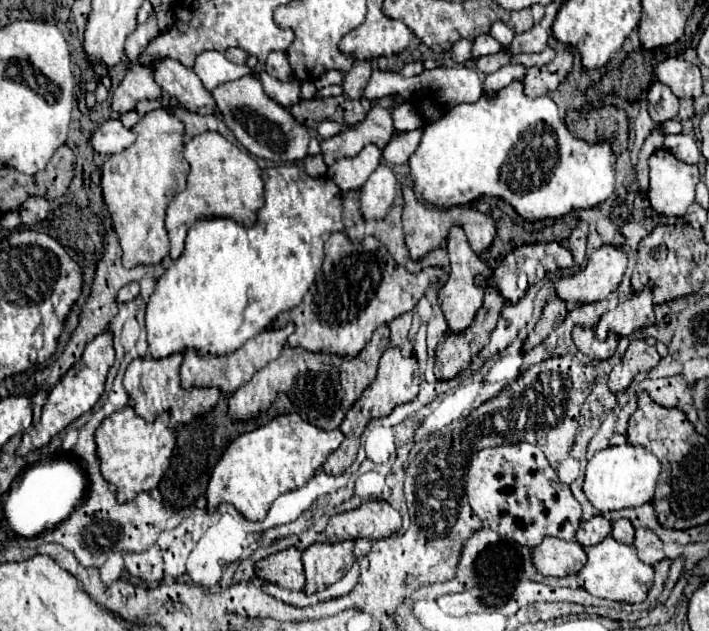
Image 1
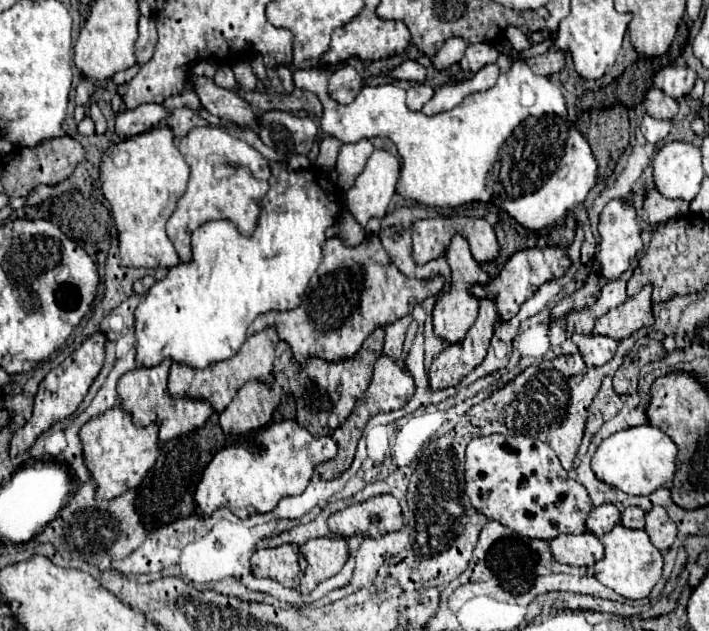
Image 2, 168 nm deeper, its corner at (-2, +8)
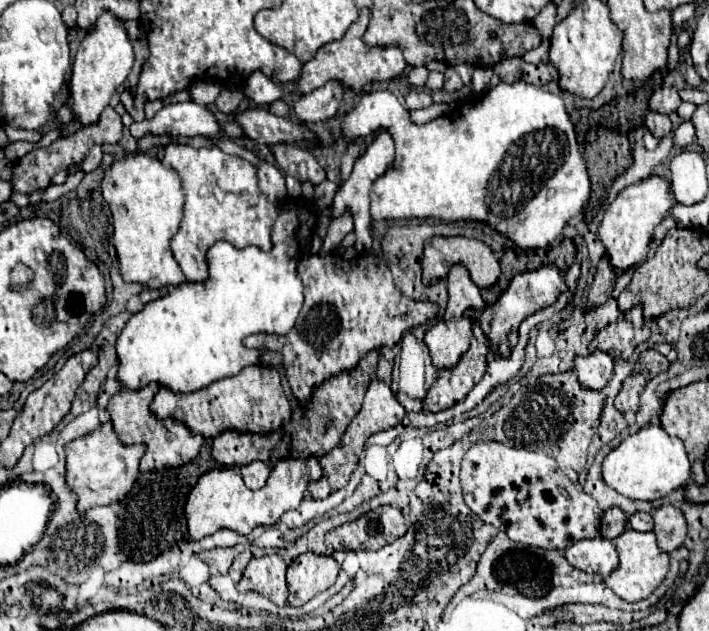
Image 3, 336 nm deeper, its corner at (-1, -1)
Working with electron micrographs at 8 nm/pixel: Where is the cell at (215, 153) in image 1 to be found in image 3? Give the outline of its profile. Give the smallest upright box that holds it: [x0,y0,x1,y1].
[161,144,277,282]

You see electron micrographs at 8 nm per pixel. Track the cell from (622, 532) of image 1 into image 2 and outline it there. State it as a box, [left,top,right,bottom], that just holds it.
[620,507,646,529]

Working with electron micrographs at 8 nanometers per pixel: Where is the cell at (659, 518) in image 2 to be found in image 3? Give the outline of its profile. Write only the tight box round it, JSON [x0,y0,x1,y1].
[653,504,687,552]

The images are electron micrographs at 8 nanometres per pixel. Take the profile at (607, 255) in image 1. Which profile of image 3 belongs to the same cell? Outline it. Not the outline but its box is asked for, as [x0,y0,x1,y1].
[597,176,673,272]

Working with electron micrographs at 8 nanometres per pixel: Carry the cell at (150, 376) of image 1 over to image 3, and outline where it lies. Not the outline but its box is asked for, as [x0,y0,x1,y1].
[107,384,203,472]

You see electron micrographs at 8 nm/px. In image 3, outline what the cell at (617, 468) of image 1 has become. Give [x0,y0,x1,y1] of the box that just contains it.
[603,424,691,500]

